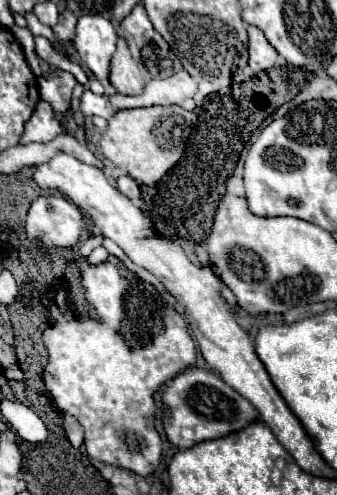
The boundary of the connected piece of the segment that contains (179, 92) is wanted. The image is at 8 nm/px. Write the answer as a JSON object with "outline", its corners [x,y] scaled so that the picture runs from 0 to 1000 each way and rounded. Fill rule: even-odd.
{"outline":[[[531,143],[501,160],[442,164],[430,184],[407,196],[383,192],[323,192],[335,224],[353,220],[401,220],[401,216],[448,216],[448,212],[519,212],[543,208],[555,196],[573,196],[585,184],[585,168],[555,143]]]}

